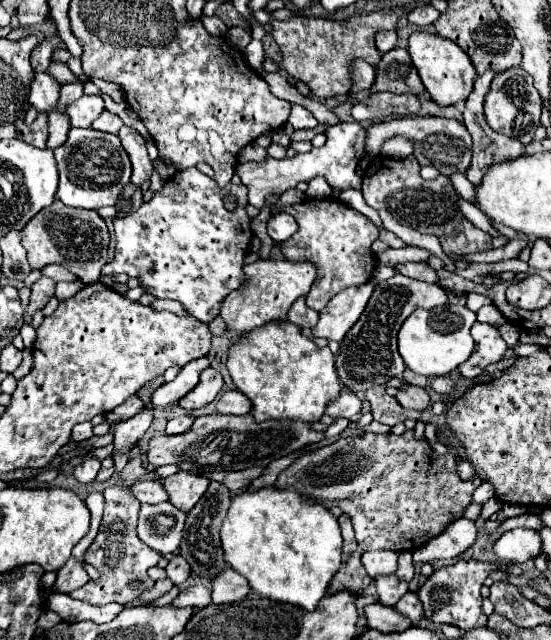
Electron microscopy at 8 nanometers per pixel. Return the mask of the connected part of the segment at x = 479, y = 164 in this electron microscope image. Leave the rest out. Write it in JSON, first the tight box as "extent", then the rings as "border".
{"extent":[463,72,523,184],"border":[[[485,72],[483,76],[479,76],[475,80],[475,88],[469,94],[469,98],[465,102],[465,110],[463,110],[463,118],[465,118],[463,124],[467,126],[469,134],[473,136],[473,158],[471,158],[471,166],[469,166],[469,170],[465,174],[467,174],[467,178],[473,184],[477,184],[481,180],[481,176],[485,174],[485,170],[489,168],[489,164],[499,162],[499,160],[507,160],[507,158],[517,158],[517,156],[523,154],[523,144],[519,140],[515,140],[511,136],[505,136],[505,134],[499,134],[499,132],[493,132],[489,128],[489,124],[485,122],[485,116],[483,116],[483,100],[485,100],[485,94],[489,90],[489,84],[491,84],[493,76],[495,76],[493,72]]]}

